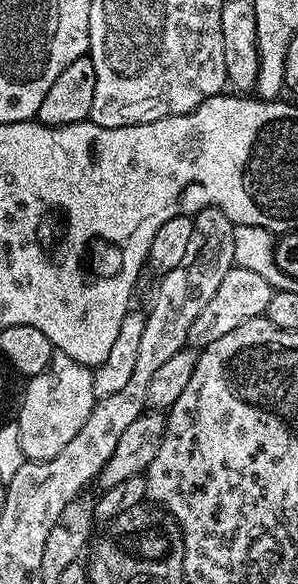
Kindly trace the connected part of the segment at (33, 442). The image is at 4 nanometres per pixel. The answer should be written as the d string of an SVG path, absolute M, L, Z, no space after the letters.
M56 352L46 370L27 381L26 403L21 419L23 429L20 431L25 461L41 462L54 458L64 449L66 442L82 430L97 401L92 374L93 369L82 362L76 362L65 352Z

